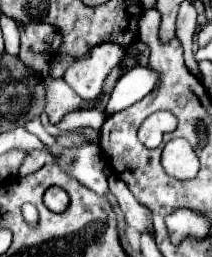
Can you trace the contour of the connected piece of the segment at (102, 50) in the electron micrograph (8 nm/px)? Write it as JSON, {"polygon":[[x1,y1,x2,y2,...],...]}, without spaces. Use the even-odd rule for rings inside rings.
{"polygon":[[101,43,91,49,87,59,69,65,63,79,81,99,95,99,101,93,109,71,121,61,121,55,125,53,115,43]]}

